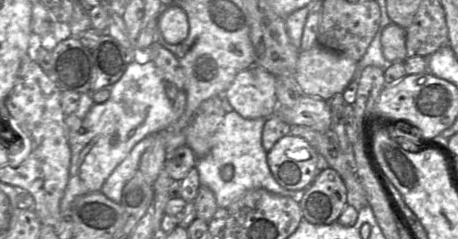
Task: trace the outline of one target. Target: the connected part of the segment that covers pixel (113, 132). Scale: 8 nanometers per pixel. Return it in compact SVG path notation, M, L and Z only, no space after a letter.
M134 52L133 60L124 74L110 88L108 100L93 104L82 119L75 143L70 146L69 179L59 205L62 218L69 218L76 198L100 191L112 171L139 141L167 130L178 120L179 117L172 110L172 102L165 93L164 82L155 64Z

